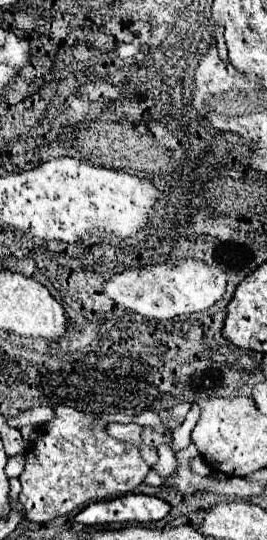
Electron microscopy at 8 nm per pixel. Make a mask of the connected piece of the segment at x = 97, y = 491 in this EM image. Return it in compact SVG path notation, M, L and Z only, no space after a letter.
M55 411L55 419L43 423L39 427L39 437L25 449L25 469L19 476L22 486L19 501L25 509L23 519L33 523L47 523L59 515L67 515L73 509L89 503L119 497L135 491L151 471L151 467L143 461L137 445L113 439L107 433L107 425L99 425L99 413L91 411Z

